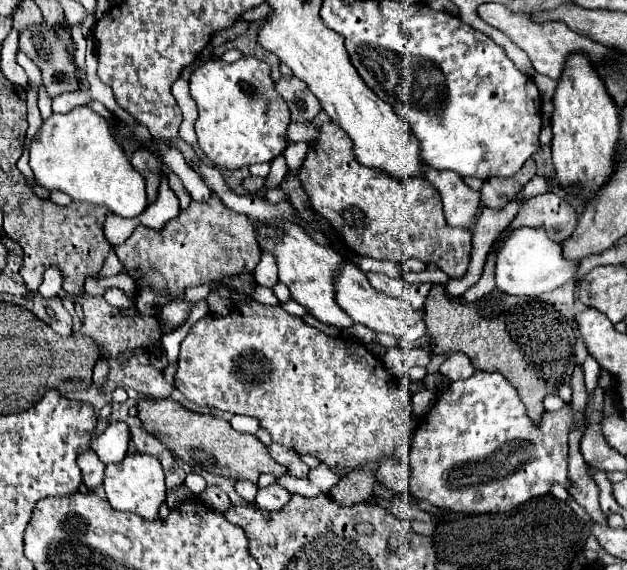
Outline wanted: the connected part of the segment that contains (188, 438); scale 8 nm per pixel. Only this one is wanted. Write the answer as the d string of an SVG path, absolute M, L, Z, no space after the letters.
M168 398L140 402L138 416L142 418L144 428L152 432L166 448L174 450L174 454L186 460L186 464L190 466L198 464L200 470L208 470L212 474L232 480L250 480L250 482L258 482L260 474L272 474L276 478L288 474L286 466L274 462L268 454L268 448L256 436L236 432L226 420L190 412L178 402L172 402Z

